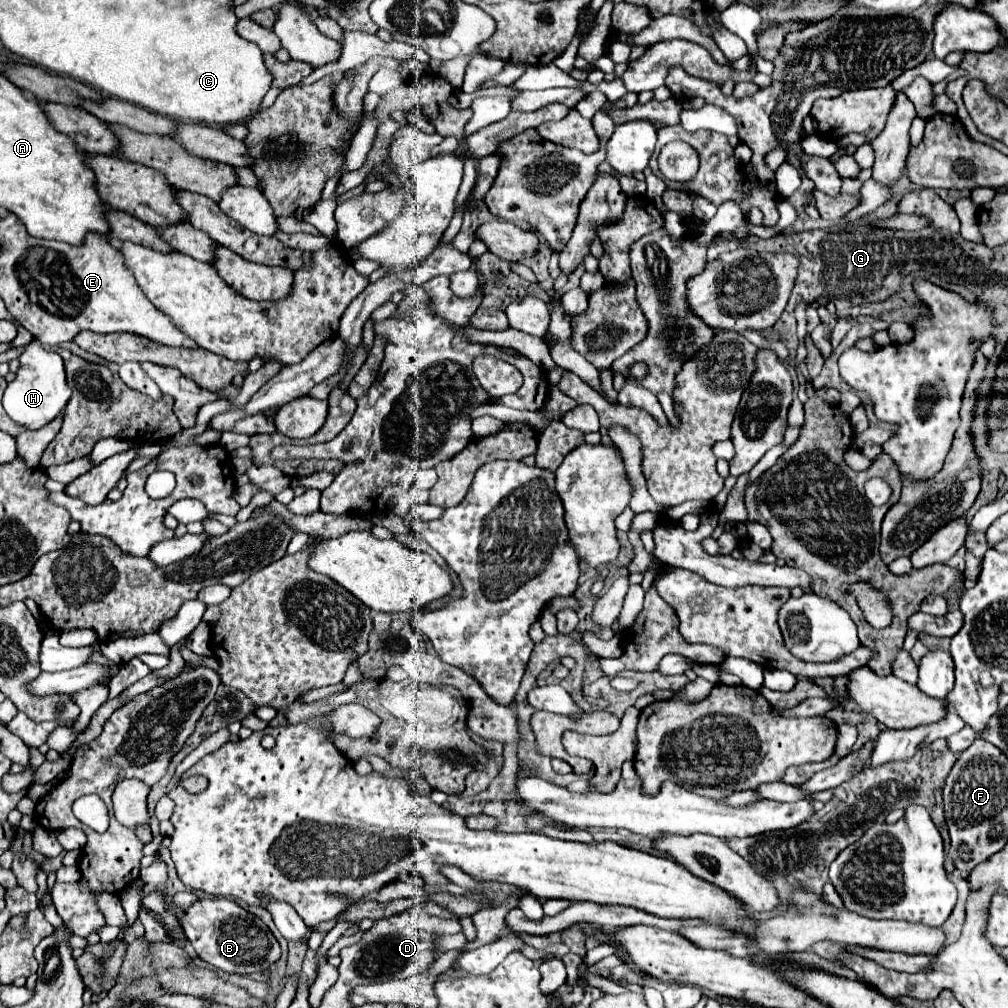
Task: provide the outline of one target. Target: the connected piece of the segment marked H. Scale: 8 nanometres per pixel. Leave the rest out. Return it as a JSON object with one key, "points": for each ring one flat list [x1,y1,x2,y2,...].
{"points":[[33,339,27,345,23,355,19,357,19,363,21,367,15,373,15,379,5,389,3,407,17,425,23,425,29,431,37,431,61,415,61,411,69,403,71,389,65,381,65,369,61,357,57,353,45,351,37,339]]}

